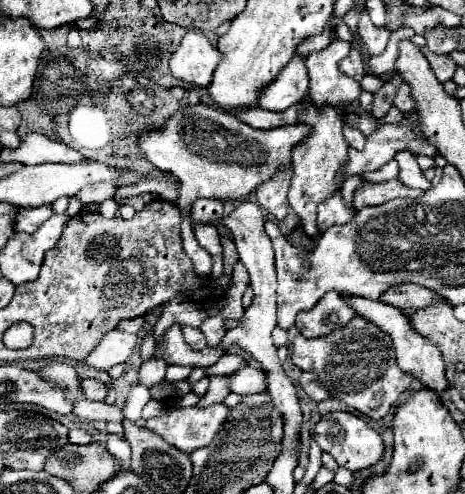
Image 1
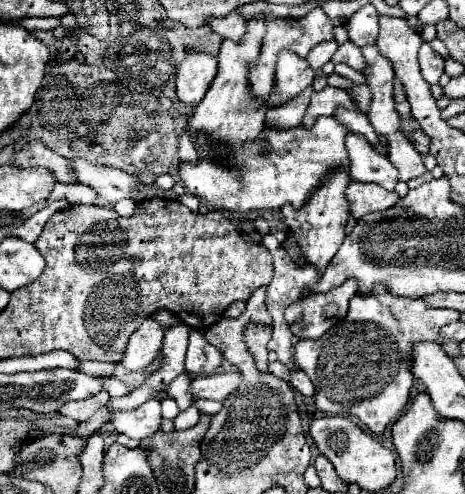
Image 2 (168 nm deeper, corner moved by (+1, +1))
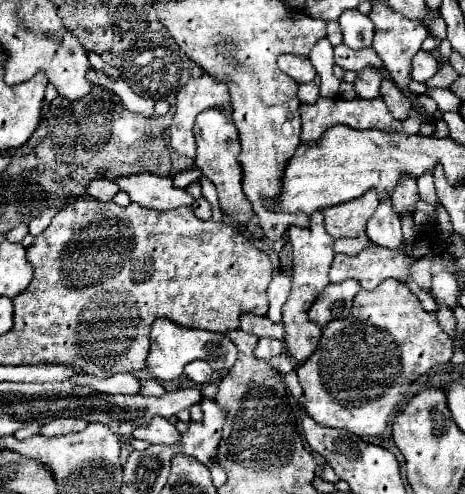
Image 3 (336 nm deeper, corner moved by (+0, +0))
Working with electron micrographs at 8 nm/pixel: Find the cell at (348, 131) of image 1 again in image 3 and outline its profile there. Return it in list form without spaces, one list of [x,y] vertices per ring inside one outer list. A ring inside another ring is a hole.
[[[385,198],[377,212],[371,216],[369,224],[367,224],[367,236],[369,240],[373,240],[379,246],[385,248],[399,248],[399,244],[403,242],[401,238],[401,222],[397,218],[397,214],[393,212],[393,204],[391,198]]]

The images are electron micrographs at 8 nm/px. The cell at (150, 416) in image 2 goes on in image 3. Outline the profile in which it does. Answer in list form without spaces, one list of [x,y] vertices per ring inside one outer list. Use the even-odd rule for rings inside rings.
[[[153,418],[149,426],[143,426],[143,428],[137,428],[133,432],[135,438],[141,438],[141,440],[147,440],[151,444],[177,444],[181,434],[179,430],[167,420],[167,418]]]

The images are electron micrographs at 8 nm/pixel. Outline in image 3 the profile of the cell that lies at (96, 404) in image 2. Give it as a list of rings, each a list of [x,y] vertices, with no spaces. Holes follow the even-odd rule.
[[[57,418],[49,424],[45,424],[39,434],[51,438],[51,436],[61,436],[61,434],[69,434],[69,432],[79,432],[85,426],[87,426],[87,422],[79,420],[79,418]]]

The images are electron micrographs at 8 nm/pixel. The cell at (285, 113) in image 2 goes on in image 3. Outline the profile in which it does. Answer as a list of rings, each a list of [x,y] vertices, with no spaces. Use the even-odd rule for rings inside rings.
[[[309,82],[309,84],[299,86],[299,100],[303,104],[313,104],[317,98],[319,98],[319,84]]]

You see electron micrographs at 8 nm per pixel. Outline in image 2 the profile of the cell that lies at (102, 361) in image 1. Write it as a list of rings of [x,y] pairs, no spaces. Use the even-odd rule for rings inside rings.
[[[146,319],[128,339],[126,343],[126,351],[124,351],[124,359],[120,361],[126,369],[142,369],[146,365],[150,365],[162,347],[162,337],[164,337],[164,329],[152,321]]]

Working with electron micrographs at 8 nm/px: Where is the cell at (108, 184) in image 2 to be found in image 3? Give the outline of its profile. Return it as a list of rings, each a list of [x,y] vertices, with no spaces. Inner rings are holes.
[[[135,174],[117,180],[119,188],[129,194],[133,202],[143,208],[153,210],[171,210],[179,206],[191,206],[193,196],[185,188],[173,186],[171,178],[155,174]]]

